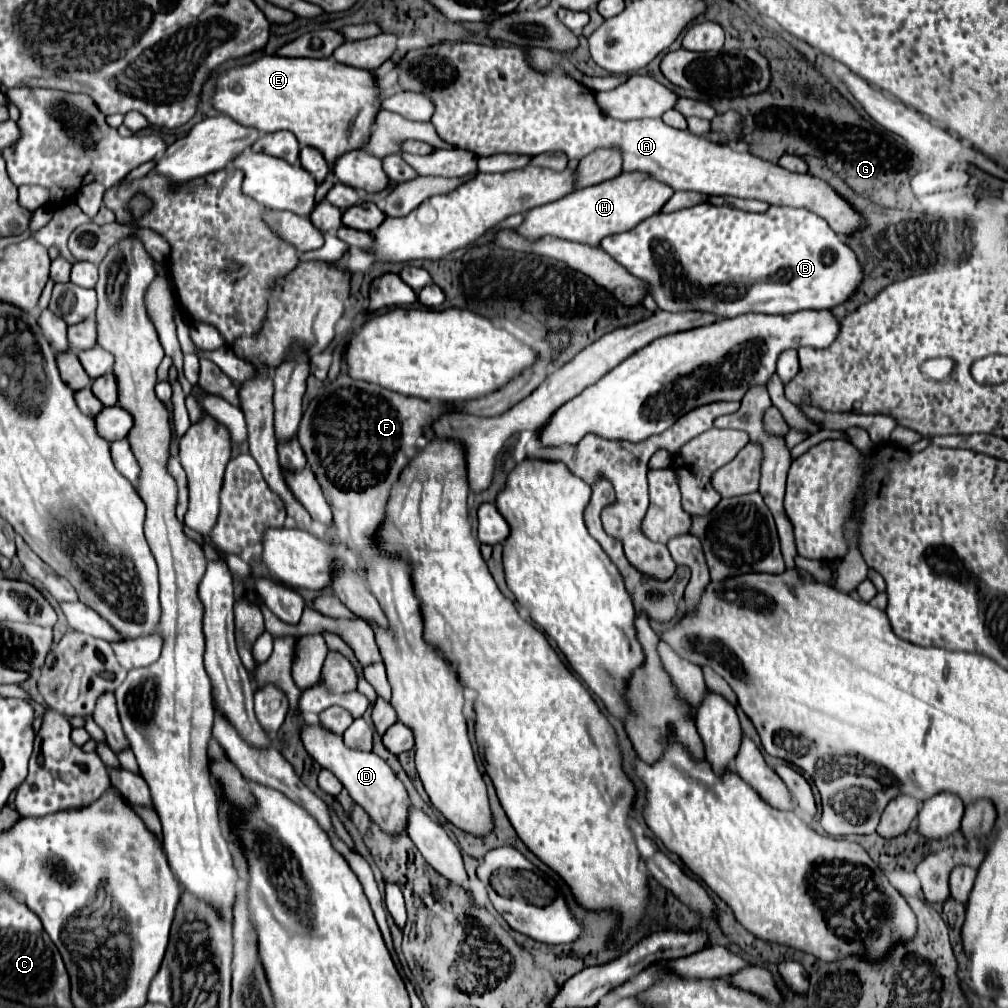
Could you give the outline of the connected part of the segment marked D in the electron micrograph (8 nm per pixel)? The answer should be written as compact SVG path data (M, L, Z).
M319 722L311 724L303 730L301 734L303 746L307 748L307 752L313 756L313 760L333 772L333 776L337 776L343 784L343 788L349 792L349 796L361 806L365 808L365 812L369 814L369 818L383 828L389 836L401 836L405 834L405 824L409 820L409 796L407 790L403 786L403 782L393 774L393 770L373 752L359 752L359 750L351 750L343 744L343 738L337 734L331 734L329 730L325 730Z

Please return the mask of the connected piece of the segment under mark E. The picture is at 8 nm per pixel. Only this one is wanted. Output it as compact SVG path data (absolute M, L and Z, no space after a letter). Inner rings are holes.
M263 56L255 60L249 66L237 66L219 76L217 90L215 90L215 108L233 120L253 126L259 132L279 132L289 130L297 136L301 146L313 146L317 148L327 164L331 166L329 176L321 186L317 186L315 204L325 200L329 188L333 188L333 160L337 156L343 156L345 152L359 150L365 142L365 138L371 132L371 124L379 112L379 84L375 76L369 70L361 68L349 68L345 64L333 62L331 58L283 58L283 56Z

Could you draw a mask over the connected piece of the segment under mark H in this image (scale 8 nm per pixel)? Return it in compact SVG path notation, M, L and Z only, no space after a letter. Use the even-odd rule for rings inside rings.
M621 172L613 180L605 180L605 184L581 188L581 192L575 190L557 202L529 210L525 222L517 228L517 232L529 240L551 234L557 238L567 238L571 242L597 246L605 236L635 228L641 220L661 212L671 196L673 188L669 188L667 184L657 184L653 176L645 176L643 172Z

